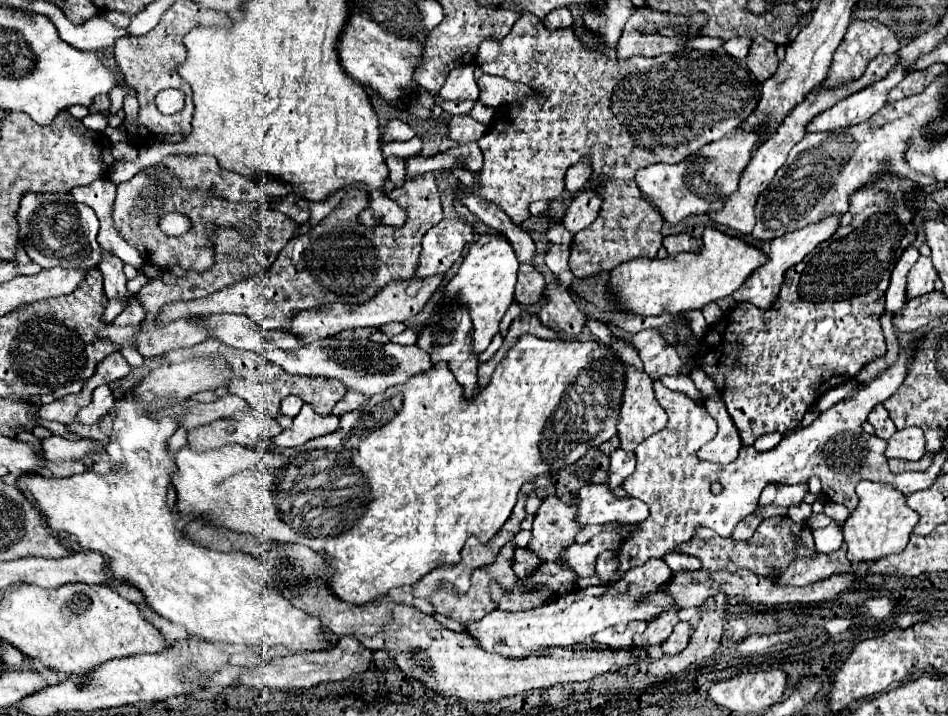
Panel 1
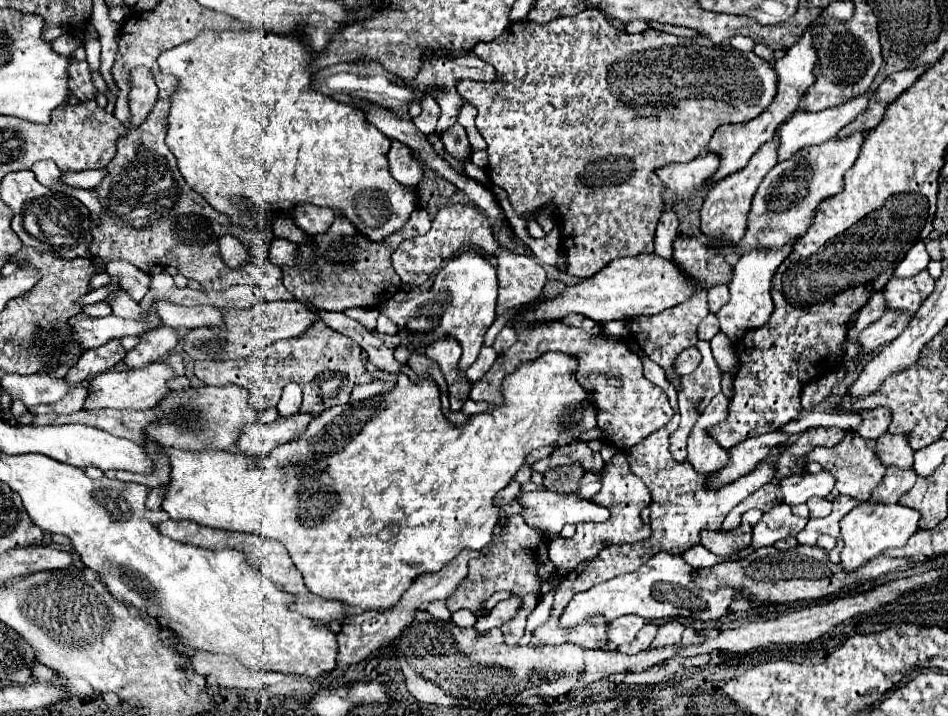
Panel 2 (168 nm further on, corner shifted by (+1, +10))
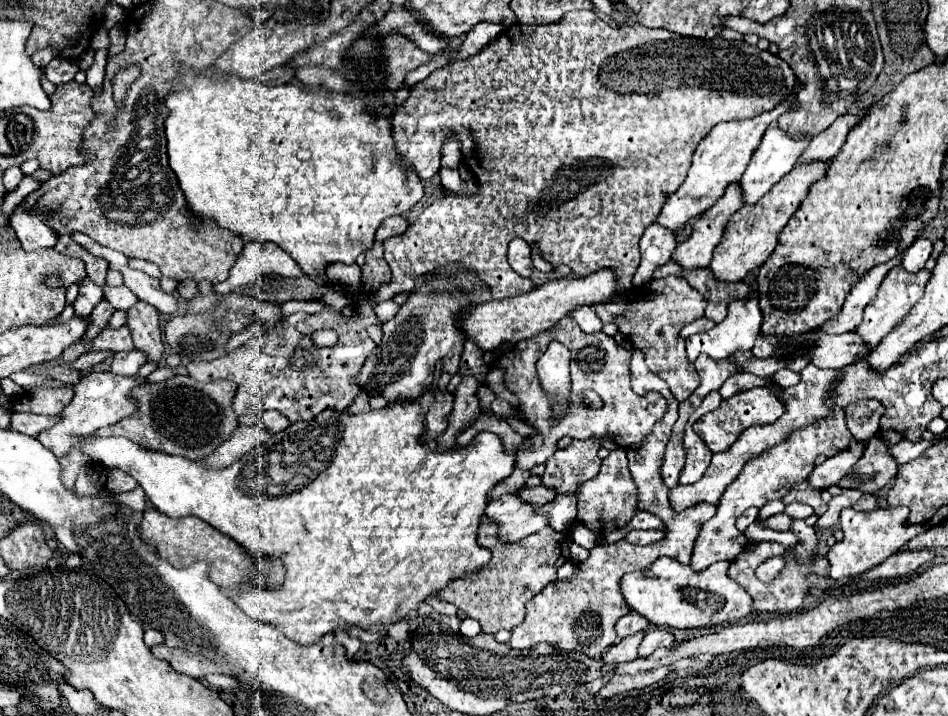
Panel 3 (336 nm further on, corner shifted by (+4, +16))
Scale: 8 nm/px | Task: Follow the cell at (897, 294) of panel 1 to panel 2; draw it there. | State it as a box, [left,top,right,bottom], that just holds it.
[895,242,929,278]

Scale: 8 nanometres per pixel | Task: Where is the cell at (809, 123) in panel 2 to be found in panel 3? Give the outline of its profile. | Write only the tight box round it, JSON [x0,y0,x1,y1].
[738,124,808,206]

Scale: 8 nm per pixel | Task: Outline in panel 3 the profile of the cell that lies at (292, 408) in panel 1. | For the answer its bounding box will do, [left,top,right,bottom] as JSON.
[260,410,290,434]

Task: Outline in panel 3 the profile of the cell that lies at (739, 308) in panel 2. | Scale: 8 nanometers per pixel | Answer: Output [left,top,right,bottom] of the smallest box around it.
[686,292,762,362]

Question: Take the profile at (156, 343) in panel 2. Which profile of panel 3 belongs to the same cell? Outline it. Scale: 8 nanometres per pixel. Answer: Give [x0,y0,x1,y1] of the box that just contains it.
[110,352,146,376]

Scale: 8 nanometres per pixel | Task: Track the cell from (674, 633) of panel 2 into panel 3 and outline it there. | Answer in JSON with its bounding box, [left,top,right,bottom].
[638,628,674,658]

